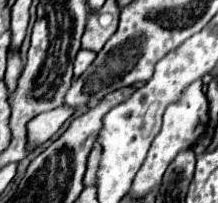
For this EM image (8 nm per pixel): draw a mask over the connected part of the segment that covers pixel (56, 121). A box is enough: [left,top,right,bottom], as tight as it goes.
[26,106,74,150]

